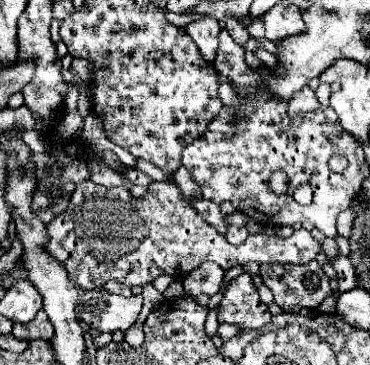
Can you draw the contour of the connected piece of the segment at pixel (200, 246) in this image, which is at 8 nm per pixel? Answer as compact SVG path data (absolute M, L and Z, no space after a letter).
M91 180L79 182L67 210L55 218L55 224L53 220L47 224L47 232L47 252L67 268L83 290L101 288L109 280L119 280L129 288L145 286L161 274L189 274L207 260L229 270L247 262L307 264L323 252L321 244L303 228L289 238L253 234L241 246L233 246L179 196L173 182L151 182L145 200L135 200L127 188L103 188Z

